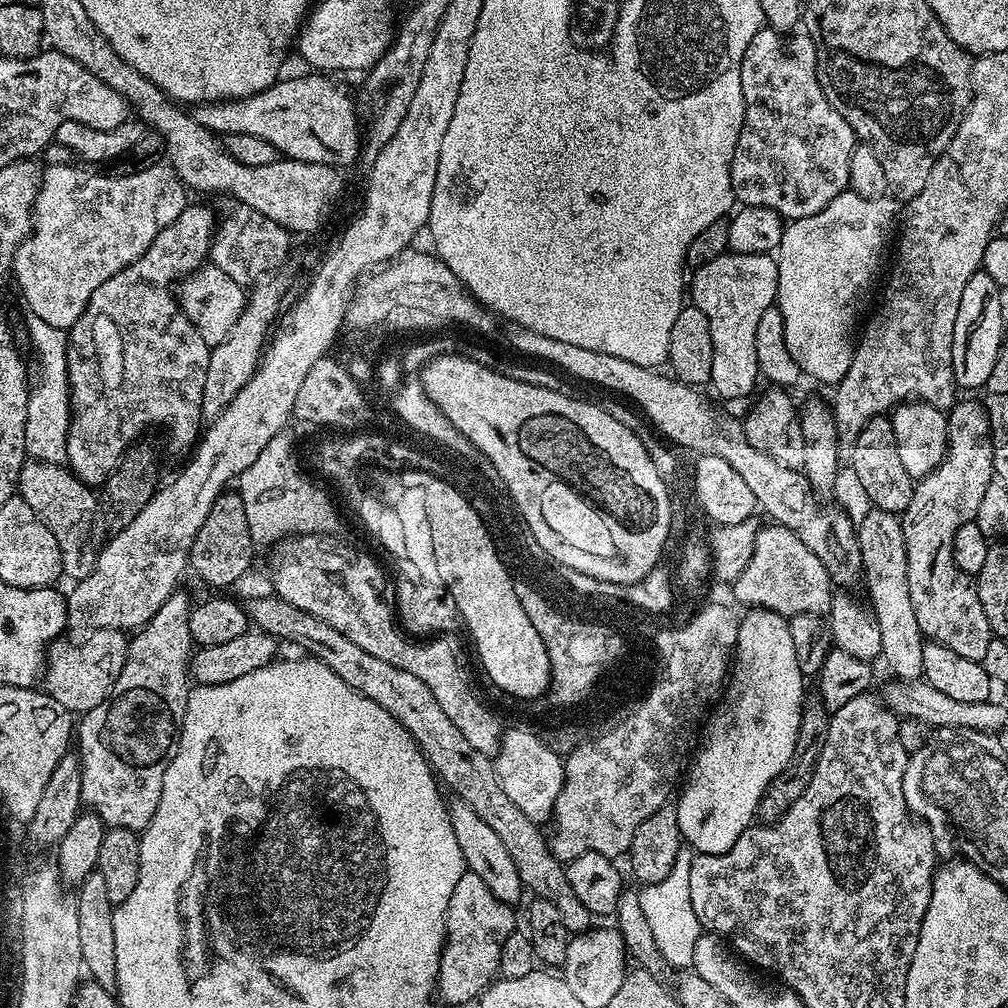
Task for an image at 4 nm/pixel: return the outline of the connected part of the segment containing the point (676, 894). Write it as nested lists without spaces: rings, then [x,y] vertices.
[[[681,850],[674,862],[674,870],[666,874],[657,884],[646,884],[639,889],[642,910],[646,921],[653,931],[658,950],[669,969],[688,970],[694,962],[694,946],[698,946],[698,938],[702,935],[700,919],[694,914],[694,906],[690,906],[690,866],[693,853]]]

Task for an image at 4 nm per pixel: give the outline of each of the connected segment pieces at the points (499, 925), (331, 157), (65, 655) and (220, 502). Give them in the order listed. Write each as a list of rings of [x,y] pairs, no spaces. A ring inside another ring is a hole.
[[[464,871],[450,894],[450,906],[444,919],[444,950],[440,953],[440,965],[436,975],[435,991],[439,999],[448,1004],[468,1004],[497,979],[500,971],[502,942],[517,931],[516,916],[509,905],[504,904],[478,878],[478,874]]]
[[[308,75],[312,76],[296,76],[293,80],[277,79],[266,90],[248,96],[245,100],[217,100],[214,104],[197,104],[190,113],[206,131],[221,137],[254,134],[254,138],[270,142],[270,146],[274,146],[281,157],[343,169],[343,164],[352,164],[362,156],[362,120],[358,115],[358,104],[356,108],[355,102],[338,85],[331,84],[327,75]]]
[[[98,628],[87,633],[84,644],[71,644],[65,638],[57,638],[46,649],[46,691],[53,696],[62,706],[66,706],[73,714],[83,714],[94,710],[98,702],[102,702],[112,693],[114,682],[122,670],[122,666],[128,657],[129,637],[119,628]]]
[[[228,490],[210,506],[210,514],[206,514],[206,522],[202,522],[202,530],[198,530],[192,543],[188,562],[202,583],[216,588],[212,590],[228,590],[224,588],[238,583],[247,574],[252,564],[252,547],[254,541],[250,522],[246,522],[246,506],[239,491]]]

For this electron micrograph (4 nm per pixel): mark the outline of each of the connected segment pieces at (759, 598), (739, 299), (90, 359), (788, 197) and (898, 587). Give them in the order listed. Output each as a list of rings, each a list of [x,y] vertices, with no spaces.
[[[772,522],[756,534],[754,554],[731,585],[730,591],[743,606],[768,608],[779,616],[791,618],[798,613],[823,617],[830,610],[834,585],[826,566],[788,528]]]
[[[729,250],[714,258],[714,262],[706,262],[695,269],[691,276],[691,303],[706,314],[706,322],[710,322],[710,342],[714,342],[710,388],[724,402],[751,397],[757,391],[756,380],[761,379],[754,334],[763,311],[776,302],[778,266],[775,259],[769,254],[738,254]]]
[[[189,203],[174,223],[166,226],[166,230],[150,242],[142,258],[114,274],[114,278],[106,278],[106,282],[94,290],[78,322],[67,329],[70,419],[66,464],[72,475],[83,484],[103,485],[122,459],[124,451],[137,437],[147,433],[144,432],[147,428],[164,428],[169,436],[168,448],[172,452],[187,453],[197,443],[202,432],[202,385],[206,383],[210,349],[200,331],[180,309],[180,301],[174,295],[174,282],[189,272],[195,272],[209,259],[217,223],[217,217],[212,217],[206,205]]]
[[[767,26],[760,28],[750,46],[746,46],[746,54],[740,63],[740,77],[744,121],[730,162],[733,197],[750,208],[762,206],[774,210],[785,221],[791,222],[818,214],[818,210],[834,202],[838,194],[849,191],[850,154],[856,149],[858,137],[850,122],[846,122],[846,118],[830,106],[826,94],[822,94],[816,73],[814,42],[807,32],[785,34]]]
[[[872,508],[858,520],[856,537],[864,567],[862,584],[868,587],[866,600],[876,616],[878,631],[882,633],[880,656],[888,663],[893,677],[901,681],[915,681],[922,673],[922,650],[926,638],[920,632],[918,617],[910,602],[910,578],[906,578],[906,542],[900,521],[897,513]]]

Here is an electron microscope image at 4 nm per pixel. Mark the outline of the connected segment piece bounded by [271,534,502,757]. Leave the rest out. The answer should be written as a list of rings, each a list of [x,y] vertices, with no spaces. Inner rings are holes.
[[[313,534],[289,536],[279,541],[272,552],[271,591],[290,602],[290,606],[334,626],[338,634],[346,634],[346,638],[362,646],[366,654],[374,654],[374,658],[382,658],[382,662],[390,662],[390,666],[410,670],[414,678],[426,682],[430,694],[434,694],[450,722],[458,726],[466,742],[470,742],[474,750],[491,757],[500,748],[500,720],[472,689],[455,646],[448,640],[436,640],[440,638],[413,638],[398,626],[390,599],[390,580],[388,584],[383,570],[366,553],[344,549],[332,539],[336,538]]]

